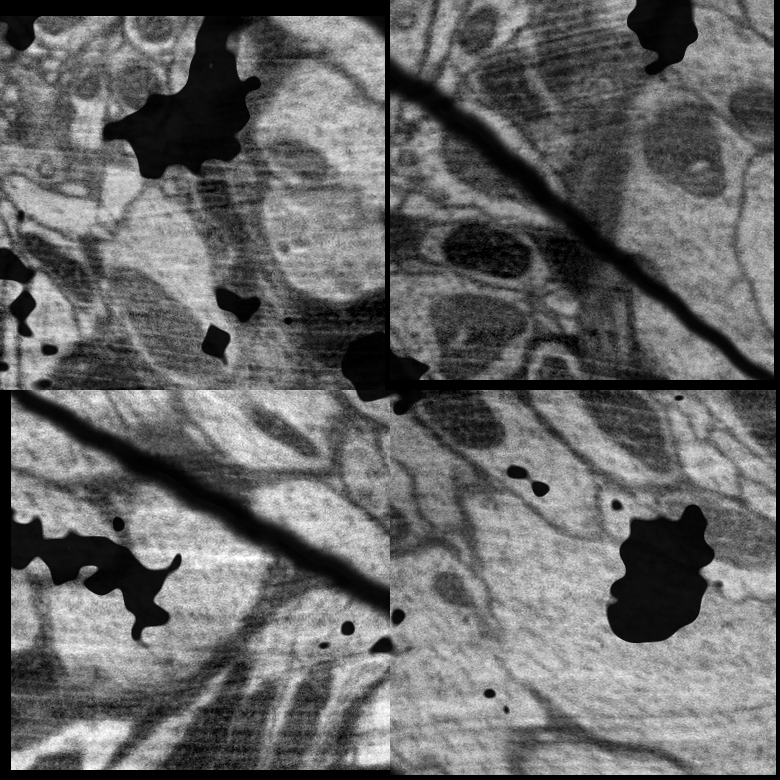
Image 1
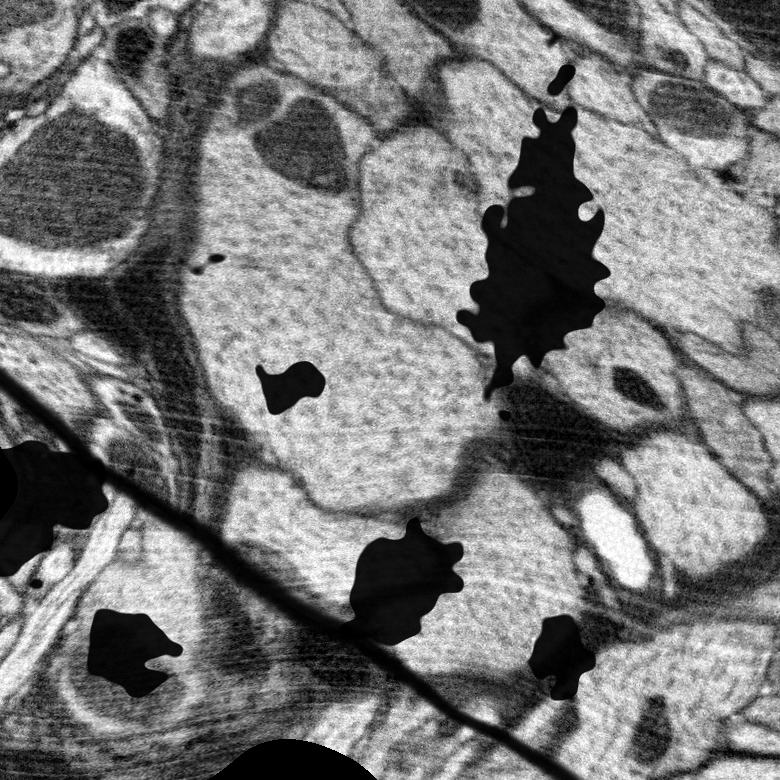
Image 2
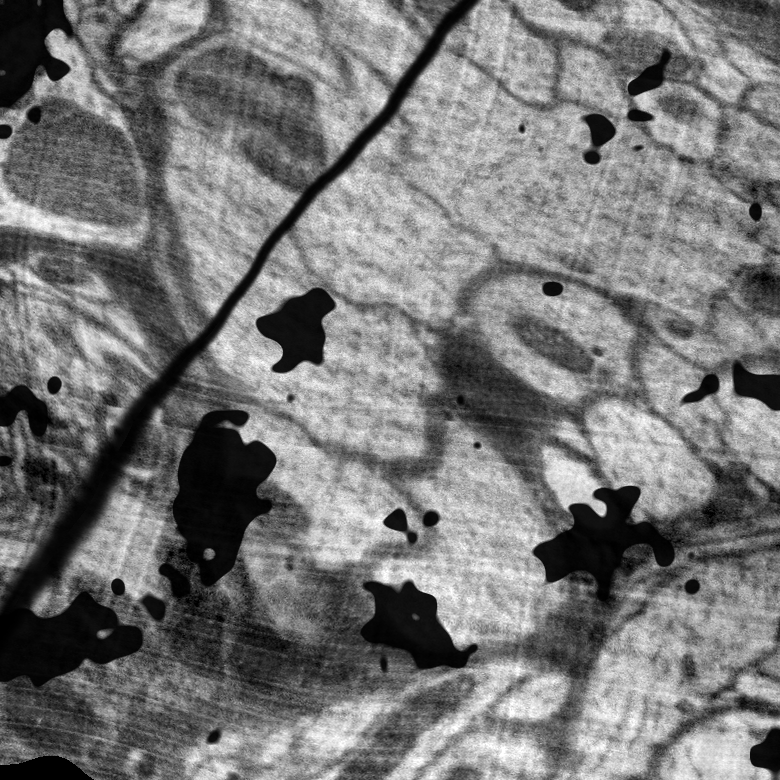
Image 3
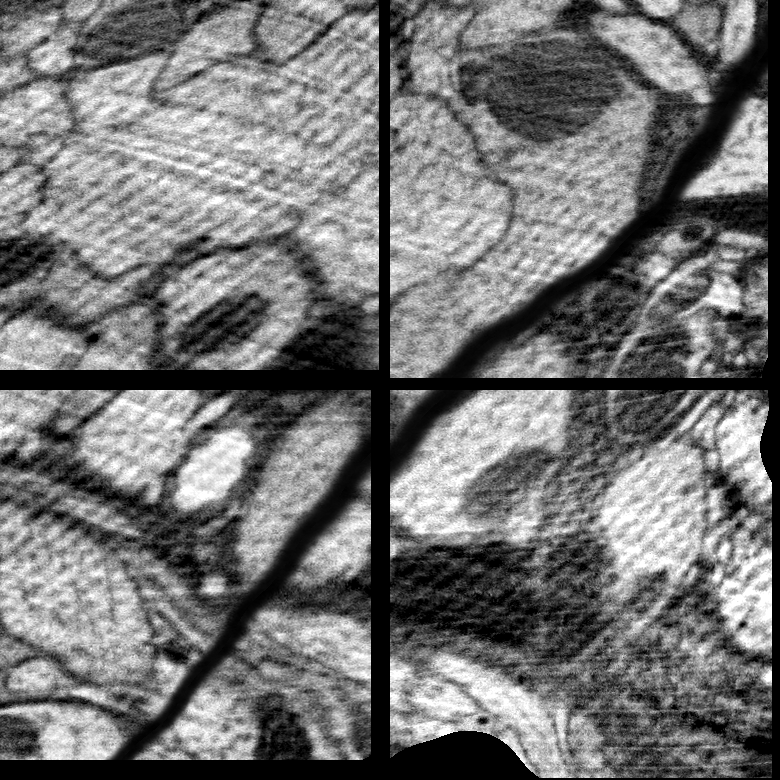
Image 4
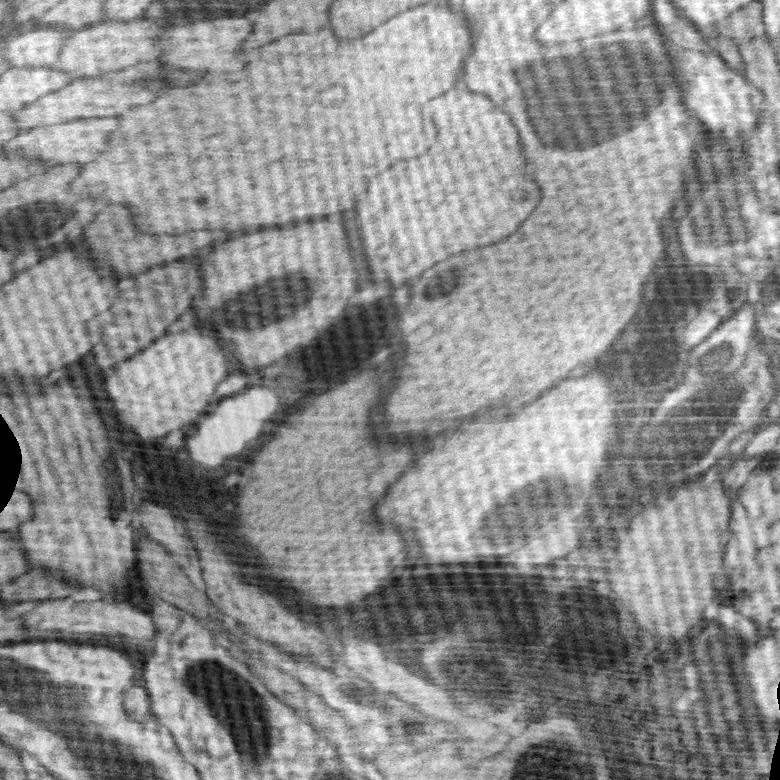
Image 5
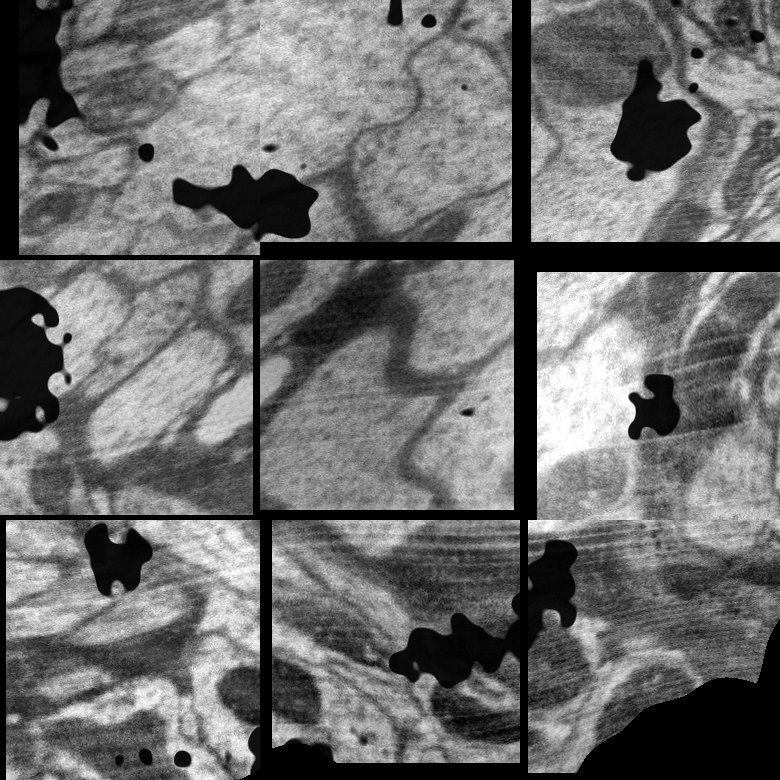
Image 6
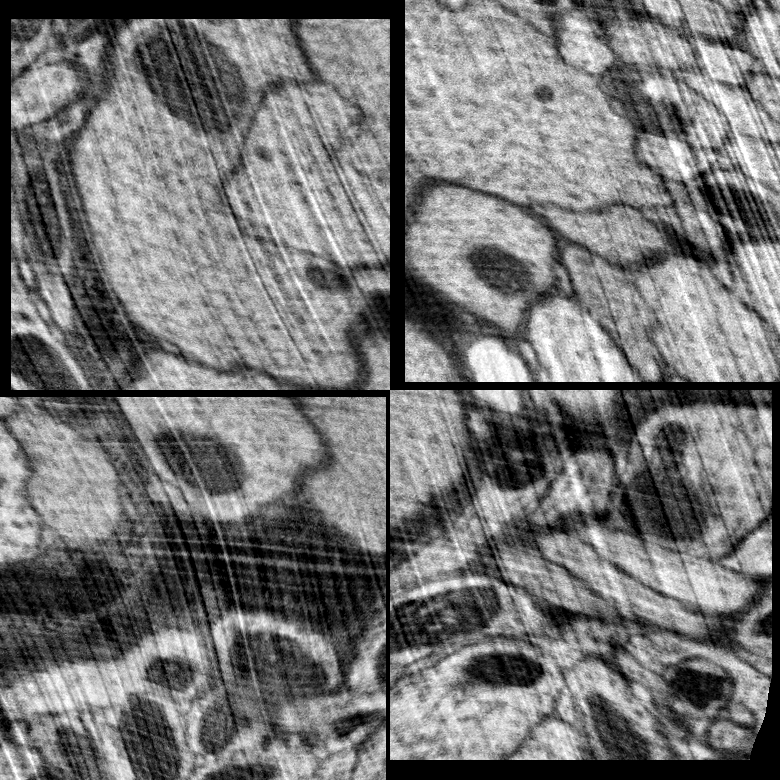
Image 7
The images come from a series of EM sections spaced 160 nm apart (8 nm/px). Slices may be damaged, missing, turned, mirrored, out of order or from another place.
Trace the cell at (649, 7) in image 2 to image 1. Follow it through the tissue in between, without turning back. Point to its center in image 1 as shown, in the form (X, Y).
(703, 463)

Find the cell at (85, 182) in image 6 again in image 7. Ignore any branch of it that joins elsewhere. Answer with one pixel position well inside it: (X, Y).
(676, 159)

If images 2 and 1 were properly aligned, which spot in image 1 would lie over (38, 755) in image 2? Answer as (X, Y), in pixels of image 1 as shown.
(99, 359)

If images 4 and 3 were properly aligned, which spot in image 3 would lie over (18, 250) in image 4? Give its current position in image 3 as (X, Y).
(750, 277)

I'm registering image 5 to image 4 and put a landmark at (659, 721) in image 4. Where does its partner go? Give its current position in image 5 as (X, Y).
(634, 769)

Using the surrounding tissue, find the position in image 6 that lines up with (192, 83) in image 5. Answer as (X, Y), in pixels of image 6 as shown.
(149, 110)

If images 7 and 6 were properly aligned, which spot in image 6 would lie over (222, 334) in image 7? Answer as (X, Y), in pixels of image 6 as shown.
(575, 284)

